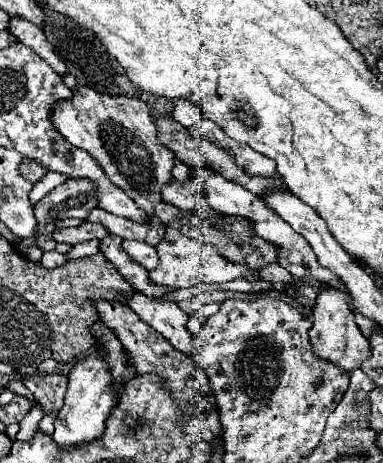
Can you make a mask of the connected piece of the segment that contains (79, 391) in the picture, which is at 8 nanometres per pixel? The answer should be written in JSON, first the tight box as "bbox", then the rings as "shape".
{"bbox":[54,353,118,447],"shape":[[[92,353],[86,359],[78,361],[74,369],[68,375],[68,391],[64,399],[64,407],[58,411],[58,417],[54,421],[54,443],[58,447],[80,447],[84,443],[92,443],[104,435],[104,421],[108,419],[112,407],[116,405],[118,389],[112,387],[112,375],[108,371],[108,365],[102,361],[102,355]]]}

